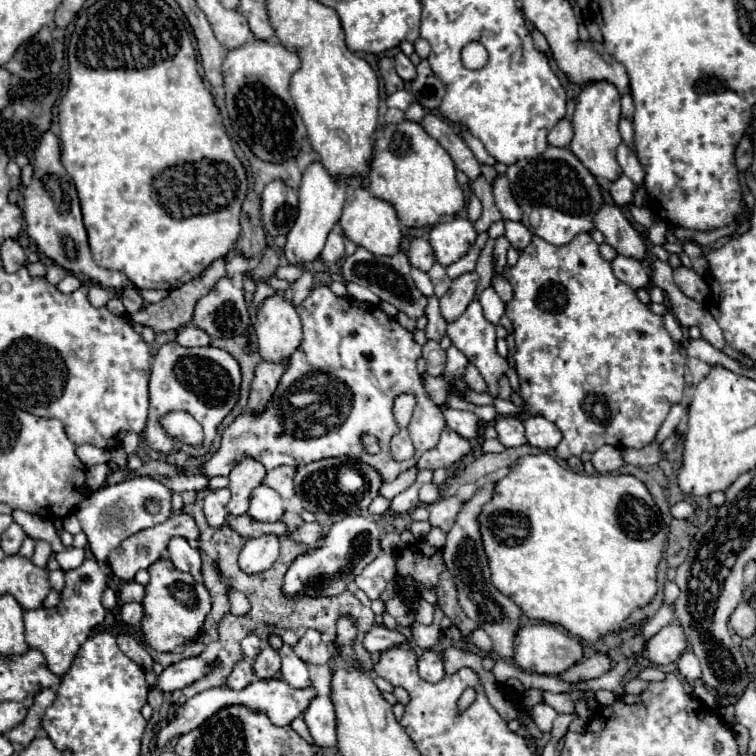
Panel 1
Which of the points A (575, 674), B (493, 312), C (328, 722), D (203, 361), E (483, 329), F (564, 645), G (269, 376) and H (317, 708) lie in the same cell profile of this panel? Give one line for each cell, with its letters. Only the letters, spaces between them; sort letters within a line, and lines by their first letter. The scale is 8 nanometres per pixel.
A
B
C H
D
E
F
G

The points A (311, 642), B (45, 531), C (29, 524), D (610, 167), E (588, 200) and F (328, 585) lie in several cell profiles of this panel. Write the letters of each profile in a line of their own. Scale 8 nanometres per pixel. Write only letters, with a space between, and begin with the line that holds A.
A
B C
D
E
F

